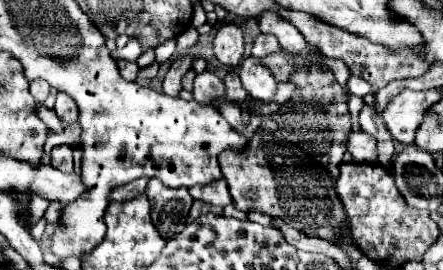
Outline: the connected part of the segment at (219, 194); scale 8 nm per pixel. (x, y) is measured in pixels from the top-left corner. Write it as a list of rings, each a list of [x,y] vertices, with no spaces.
[[[224,178],[214,182],[214,184],[190,188],[190,196],[194,200],[200,200],[200,202],[206,202],[206,204],[212,204],[212,206],[220,206],[220,208],[224,208],[232,202],[232,196],[228,192],[228,184],[226,184]]]

